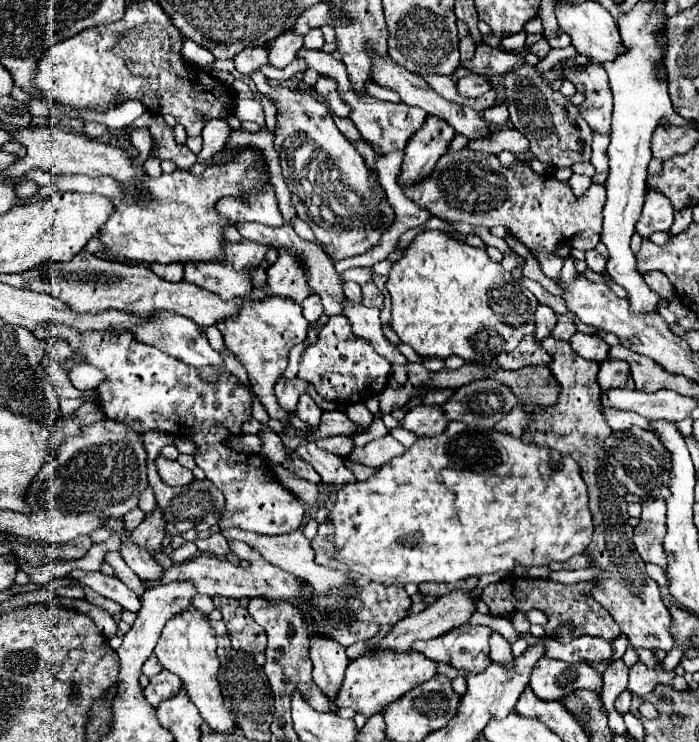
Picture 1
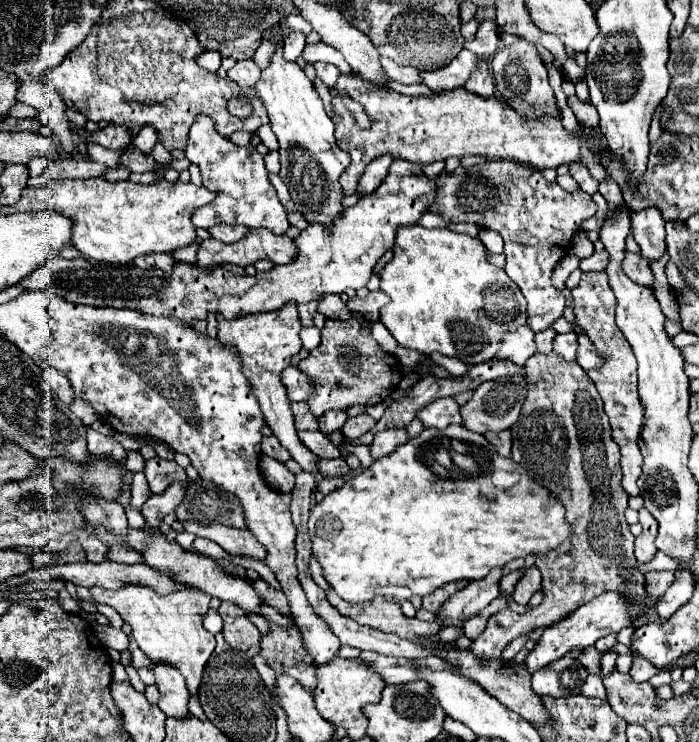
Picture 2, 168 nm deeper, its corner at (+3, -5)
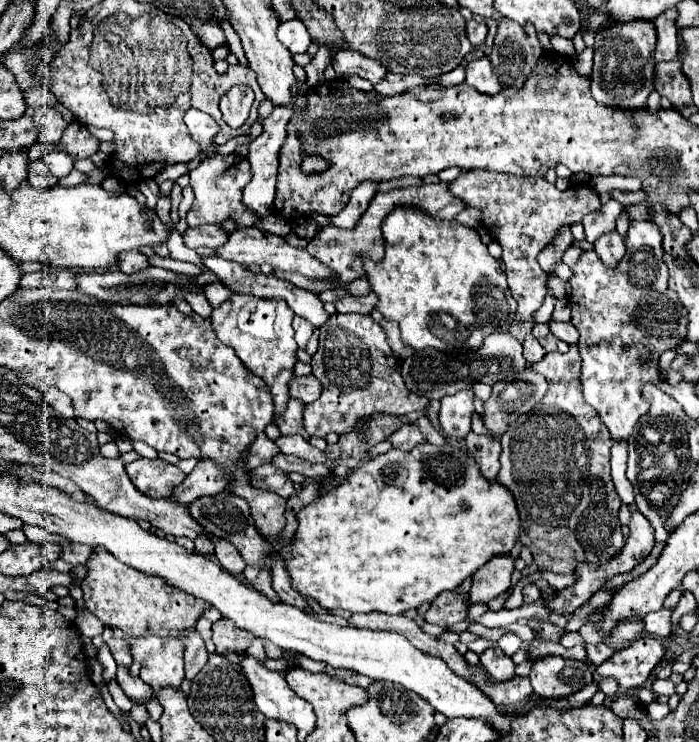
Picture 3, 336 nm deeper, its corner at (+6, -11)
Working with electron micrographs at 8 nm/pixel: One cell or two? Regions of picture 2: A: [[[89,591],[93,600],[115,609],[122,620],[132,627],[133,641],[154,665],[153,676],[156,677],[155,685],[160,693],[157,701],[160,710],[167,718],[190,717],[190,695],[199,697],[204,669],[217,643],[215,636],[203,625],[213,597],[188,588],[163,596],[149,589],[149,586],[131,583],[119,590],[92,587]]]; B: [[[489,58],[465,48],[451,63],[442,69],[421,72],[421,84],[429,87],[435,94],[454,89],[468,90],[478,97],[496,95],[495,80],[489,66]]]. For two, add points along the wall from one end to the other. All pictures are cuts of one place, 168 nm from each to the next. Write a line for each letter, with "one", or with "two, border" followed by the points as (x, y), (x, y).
A: two, border (154, 665), (156, 663), (173, 666), (183, 677), (190, 694)
B: two, border (478, 56), (476, 70), (463, 84), (463, 87)

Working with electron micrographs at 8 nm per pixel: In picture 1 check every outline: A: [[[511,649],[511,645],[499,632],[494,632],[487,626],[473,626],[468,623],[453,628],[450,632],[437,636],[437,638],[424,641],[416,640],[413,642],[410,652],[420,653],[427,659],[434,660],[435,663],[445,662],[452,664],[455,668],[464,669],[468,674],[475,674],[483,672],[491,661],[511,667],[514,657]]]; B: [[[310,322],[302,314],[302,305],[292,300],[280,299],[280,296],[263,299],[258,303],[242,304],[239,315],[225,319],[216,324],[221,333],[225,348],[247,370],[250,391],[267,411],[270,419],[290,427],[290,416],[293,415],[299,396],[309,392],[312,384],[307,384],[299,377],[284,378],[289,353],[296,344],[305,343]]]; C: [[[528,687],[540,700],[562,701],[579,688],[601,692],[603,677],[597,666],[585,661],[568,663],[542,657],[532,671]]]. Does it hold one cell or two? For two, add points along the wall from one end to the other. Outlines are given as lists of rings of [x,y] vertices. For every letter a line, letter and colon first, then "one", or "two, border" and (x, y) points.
A: two, border (492, 631), (488, 637), (489, 649), (487, 651), (491, 660)
B: two, border (282, 377), (274, 383), (273, 390), (277, 402), (292, 414)
C: one

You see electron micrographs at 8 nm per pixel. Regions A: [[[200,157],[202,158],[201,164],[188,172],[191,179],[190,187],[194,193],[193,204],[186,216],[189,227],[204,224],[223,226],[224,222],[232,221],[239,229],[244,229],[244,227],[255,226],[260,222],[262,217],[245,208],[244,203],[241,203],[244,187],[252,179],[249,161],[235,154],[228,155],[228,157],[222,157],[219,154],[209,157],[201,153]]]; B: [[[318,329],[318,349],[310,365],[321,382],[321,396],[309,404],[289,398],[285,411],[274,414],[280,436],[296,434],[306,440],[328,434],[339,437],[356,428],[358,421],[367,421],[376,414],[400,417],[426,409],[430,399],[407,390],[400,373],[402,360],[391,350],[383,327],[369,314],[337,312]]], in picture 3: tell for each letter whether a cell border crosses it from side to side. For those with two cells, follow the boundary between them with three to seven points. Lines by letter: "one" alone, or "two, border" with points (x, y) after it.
A: one
B: two, border (305, 404), (302, 415), (303, 425), (310, 435)

